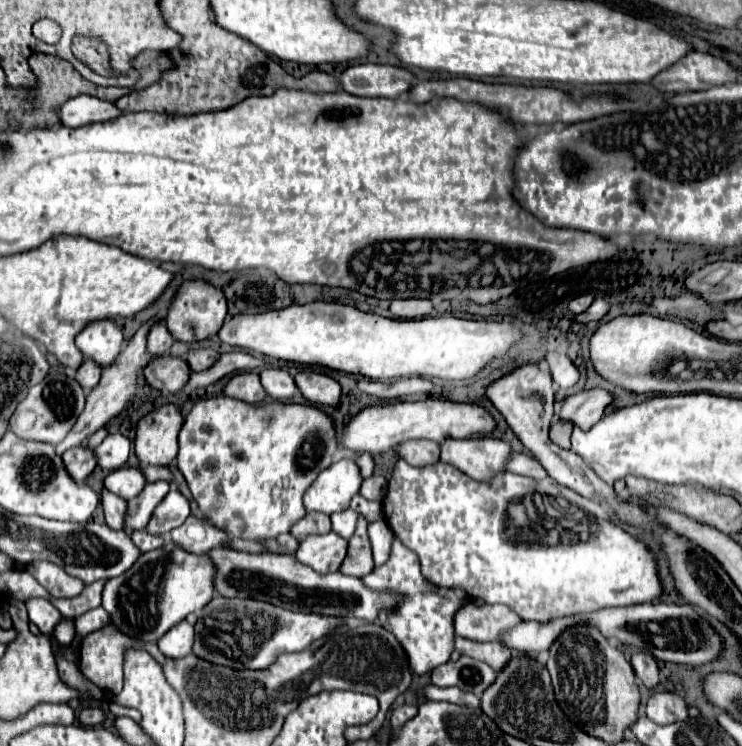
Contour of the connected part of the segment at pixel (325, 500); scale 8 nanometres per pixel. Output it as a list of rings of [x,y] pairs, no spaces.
[[[342,458],[330,464],[314,480],[314,484],[304,494],[306,512],[334,514],[350,506],[354,494],[358,494],[362,484],[360,470],[352,458]]]

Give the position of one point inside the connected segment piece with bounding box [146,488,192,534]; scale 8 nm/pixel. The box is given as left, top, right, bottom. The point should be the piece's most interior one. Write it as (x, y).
(175, 509)

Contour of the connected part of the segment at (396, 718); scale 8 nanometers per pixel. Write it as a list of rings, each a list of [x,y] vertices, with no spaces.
[[[401,706],[394,708],[392,710],[392,716],[390,716],[390,726],[394,728],[394,730],[398,730],[398,728],[402,728],[410,718],[414,718],[418,714],[417,706]]]

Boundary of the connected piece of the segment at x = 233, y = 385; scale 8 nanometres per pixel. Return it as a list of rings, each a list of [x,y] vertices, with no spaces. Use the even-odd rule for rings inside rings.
[[[246,372],[246,374],[238,374],[234,376],[226,388],[224,388],[224,394],[230,396],[230,398],[236,398],[236,400],[244,400],[244,402],[250,402],[250,404],[260,404],[268,398],[266,390],[262,388],[260,384],[260,376],[254,372]]]

